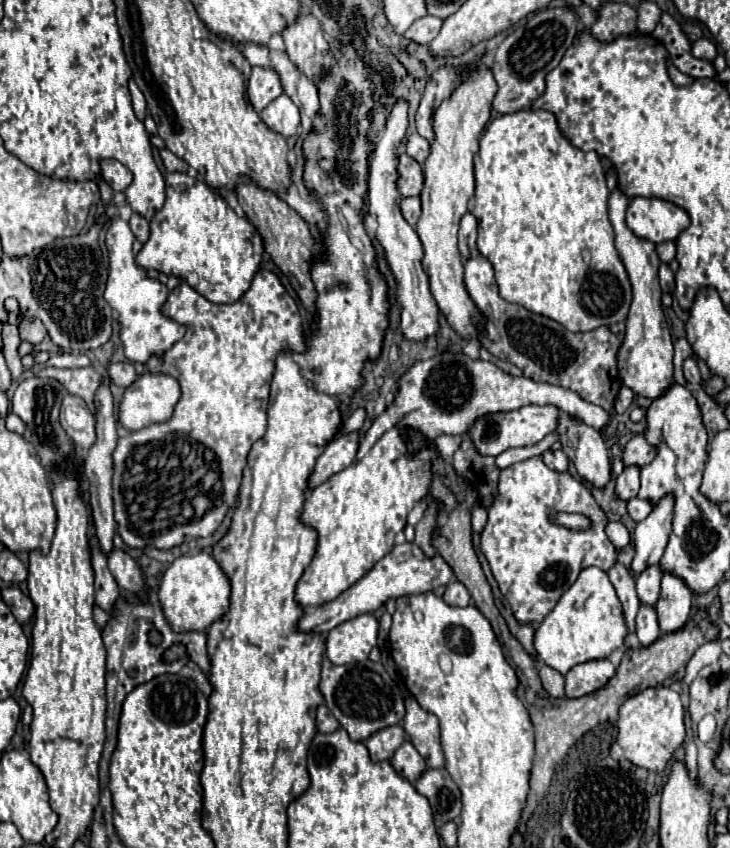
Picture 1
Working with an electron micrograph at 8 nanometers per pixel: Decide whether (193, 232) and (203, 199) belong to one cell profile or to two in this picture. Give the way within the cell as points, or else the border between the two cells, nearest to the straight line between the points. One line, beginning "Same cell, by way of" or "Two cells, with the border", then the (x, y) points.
Same cell, by way of (191, 213)

